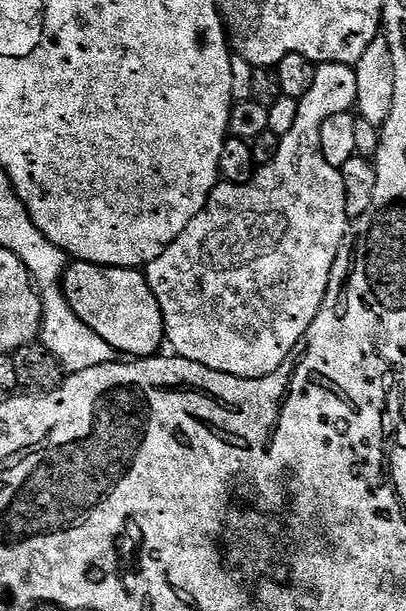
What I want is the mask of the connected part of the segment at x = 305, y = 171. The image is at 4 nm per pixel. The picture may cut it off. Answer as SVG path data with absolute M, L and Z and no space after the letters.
M319 65L315 71L313 87L309 87L309 95L299 100L297 111L297 123L293 123L293 131L289 135L280 138L280 149L271 165L260 168L255 178L244 185L232 185L220 183L215 186L214 191L209 195L205 207L181 231L181 235L171 244L170 247L157 259L153 259L145 267L147 282L157 295L157 303L163 312L163 328L165 330L165 341L168 346L172 345L174 356L184 357L193 363L201 363L213 371L221 371L225 375L233 375L241 379L257 379L277 371L286 363L292 351L299 346L299 341L305 335L309 323L317 319L317 311L321 311L321 303L325 299L325 291L329 287L329 279L333 275L335 261L344 252L343 240L347 237L347 220L349 214L345 207L345 183L340 170L335 169L329 163L325 163L325 155L321 155L321 127L329 115L341 115L355 109L357 99L357 79L354 68L338 65Z

